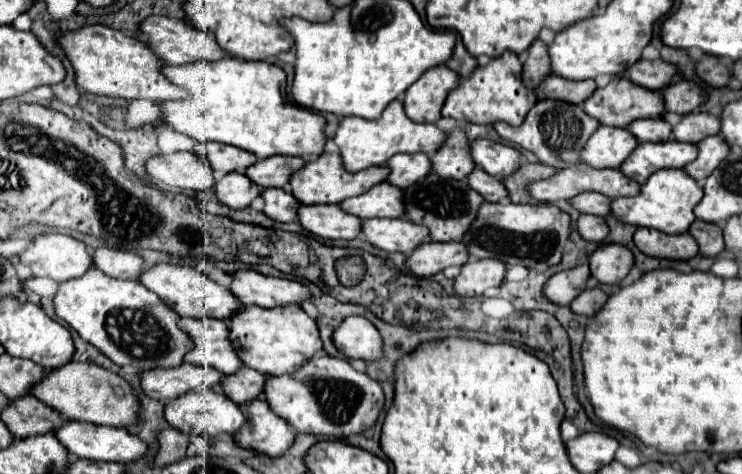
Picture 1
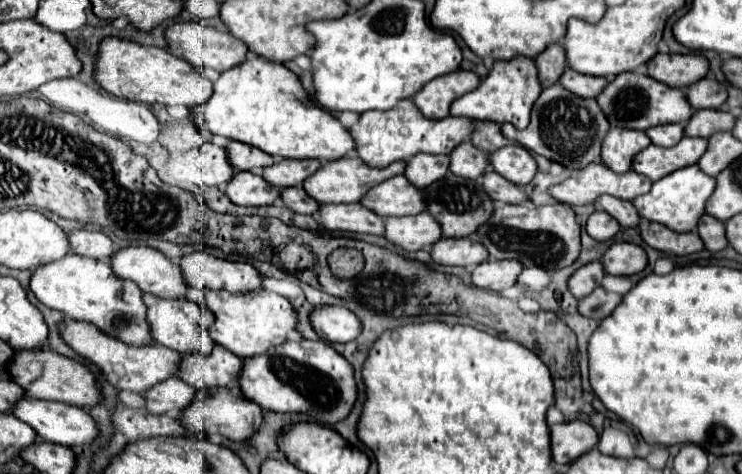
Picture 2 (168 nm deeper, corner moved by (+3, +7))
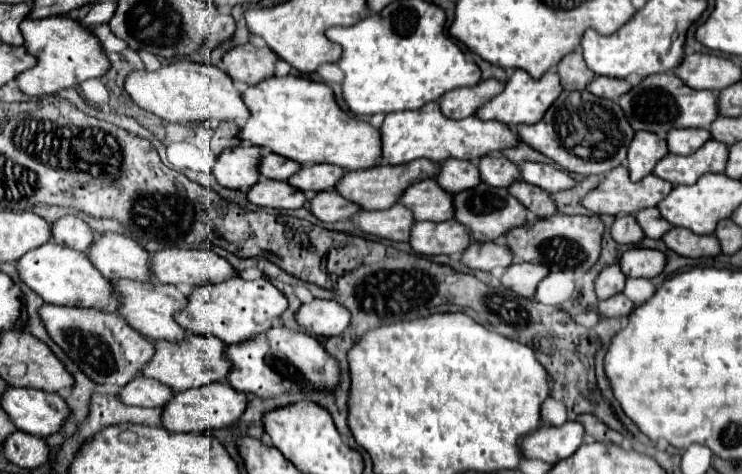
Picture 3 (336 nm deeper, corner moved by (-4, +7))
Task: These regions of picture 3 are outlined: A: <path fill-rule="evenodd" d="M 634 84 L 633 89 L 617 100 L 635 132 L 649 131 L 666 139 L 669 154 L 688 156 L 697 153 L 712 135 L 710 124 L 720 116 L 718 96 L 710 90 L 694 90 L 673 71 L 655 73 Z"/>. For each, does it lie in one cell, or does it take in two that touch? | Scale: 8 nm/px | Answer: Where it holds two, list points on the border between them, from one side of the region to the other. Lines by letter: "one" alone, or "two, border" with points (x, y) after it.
A: two, border (707, 129), (703, 127), (674, 128), (666, 134), (666, 138)

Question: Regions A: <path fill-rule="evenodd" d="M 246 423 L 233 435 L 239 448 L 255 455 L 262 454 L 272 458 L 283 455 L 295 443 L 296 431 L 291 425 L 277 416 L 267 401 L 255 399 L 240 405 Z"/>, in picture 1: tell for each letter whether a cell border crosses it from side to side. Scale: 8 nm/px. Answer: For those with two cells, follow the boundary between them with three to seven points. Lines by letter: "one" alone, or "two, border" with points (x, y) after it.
A: one

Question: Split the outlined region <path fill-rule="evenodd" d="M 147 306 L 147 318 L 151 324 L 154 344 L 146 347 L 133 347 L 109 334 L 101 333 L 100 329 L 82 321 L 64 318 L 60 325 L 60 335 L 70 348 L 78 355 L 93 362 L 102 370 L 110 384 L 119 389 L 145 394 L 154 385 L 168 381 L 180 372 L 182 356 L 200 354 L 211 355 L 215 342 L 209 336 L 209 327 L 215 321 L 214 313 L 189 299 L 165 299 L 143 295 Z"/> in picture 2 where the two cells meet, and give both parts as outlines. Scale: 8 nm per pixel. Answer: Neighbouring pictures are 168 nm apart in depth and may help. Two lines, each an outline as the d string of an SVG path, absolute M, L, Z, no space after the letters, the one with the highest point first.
M148 294L143 295L143 301L147 306L147 318L151 324L154 342L173 349L182 356L211 355L216 343L209 336L209 327L213 325L215 315L208 307L198 305L189 299L173 300L148 296Z
M66 318L59 330L63 340L70 345L70 348L73 348L78 355L93 362L106 375L108 382L119 389L145 394L145 391L152 389L154 385L168 381L180 372L182 355L156 342L146 347L133 347L117 338L109 337L109 334L101 333L100 329L89 323Z

